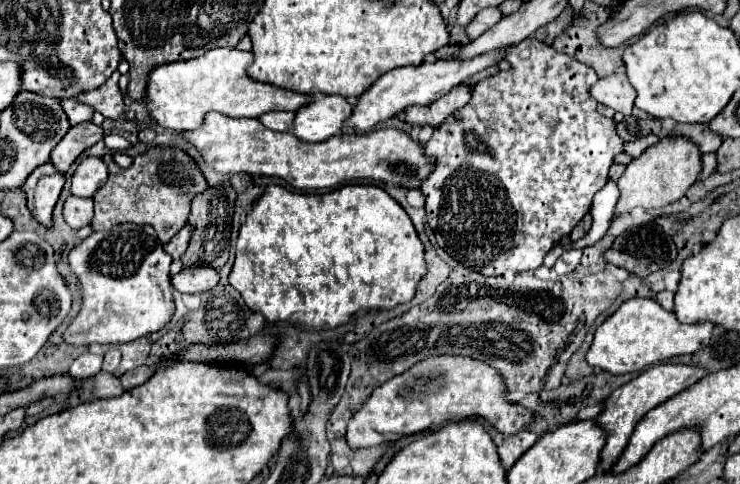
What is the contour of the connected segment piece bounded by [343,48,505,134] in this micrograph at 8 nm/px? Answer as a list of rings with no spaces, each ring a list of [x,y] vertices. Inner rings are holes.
[[[505,48],[501,50],[491,50],[485,54],[479,54],[471,60],[461,60],[461,58],[445,58],[445,60],[435,60],[435,62],[423,62],[421,66],[411,66],[411,68],[397,68],[387,74],[383,74],[361,98],[359,104],[355,106],[351,118],[345,120],[343,130],[353,128],[355,132],[363,134],[375,128],[379,122],[403,112],[405,108],[413,104],[431,104],[433,100],[445,96],[453,86],[469,80],[477,72],[483,72],[489,66],[499,66],[499,62],[505,60]]]

